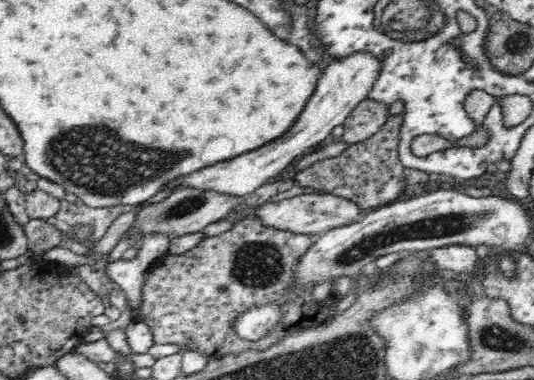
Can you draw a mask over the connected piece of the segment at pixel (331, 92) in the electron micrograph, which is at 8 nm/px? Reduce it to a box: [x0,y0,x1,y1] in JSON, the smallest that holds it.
[177,53,381,197]

